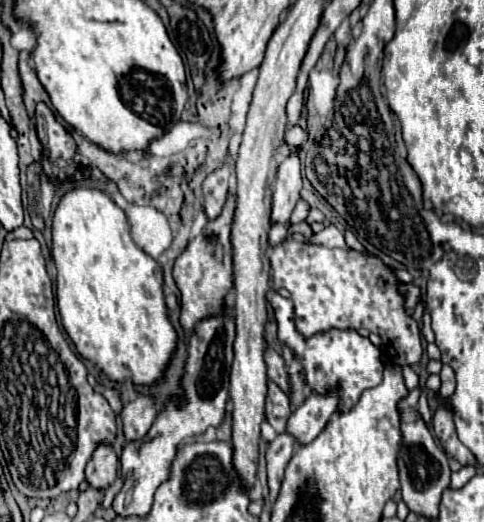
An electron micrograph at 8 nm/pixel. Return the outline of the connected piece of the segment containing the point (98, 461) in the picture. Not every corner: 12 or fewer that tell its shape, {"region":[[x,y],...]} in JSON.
{"region":[[98,445],[86,465],[86,481],[106,489],[118,476],[112,445]]}

